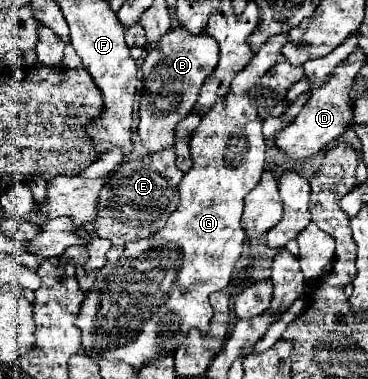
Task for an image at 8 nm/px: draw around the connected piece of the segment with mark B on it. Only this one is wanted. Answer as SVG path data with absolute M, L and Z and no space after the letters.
M183 27L169 29L153 51L143 59L143 87L139 103L139 139L149 153L173 147L173 127L191 113L203 81L213 73L219 61L219 47L207 33L193 35Z

